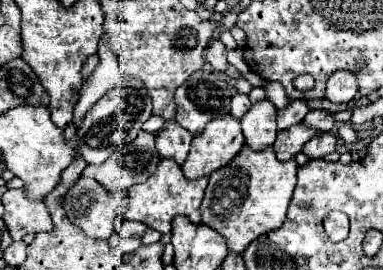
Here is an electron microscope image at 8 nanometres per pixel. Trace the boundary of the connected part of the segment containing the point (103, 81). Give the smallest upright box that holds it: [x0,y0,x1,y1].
[73,42,125,128]

